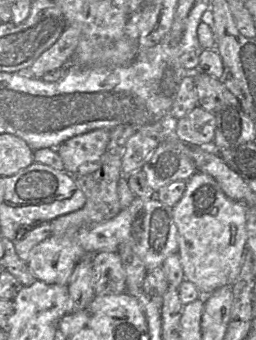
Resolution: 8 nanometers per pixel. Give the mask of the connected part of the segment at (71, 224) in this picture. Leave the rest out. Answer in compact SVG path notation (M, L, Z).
M122 124L113 128L106 150L102 156L101 168L88 175L73 176L76 185L86 197L86 203L81 209L50 221L51 236L73 236L81 227L107 222L120 212L122 208L118 196L118 183L122 177L121 160L127 141L138 128L129 124Z

